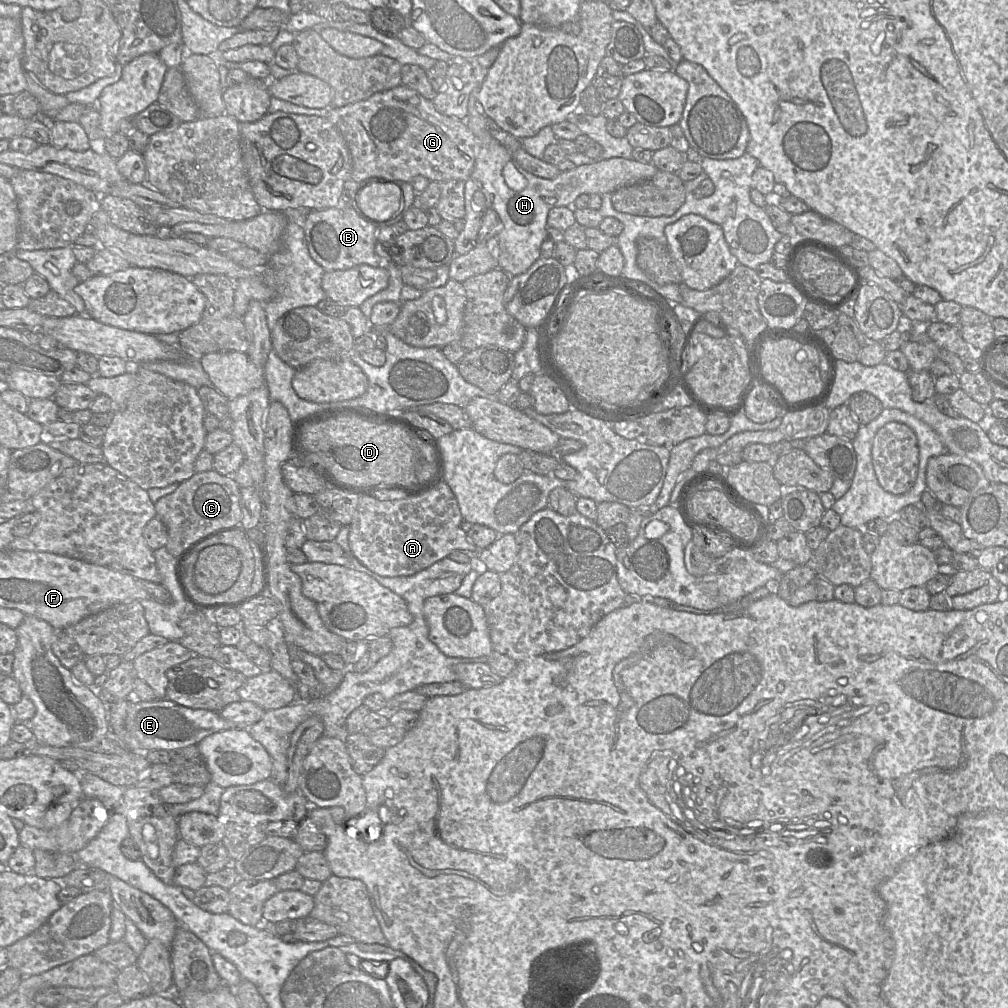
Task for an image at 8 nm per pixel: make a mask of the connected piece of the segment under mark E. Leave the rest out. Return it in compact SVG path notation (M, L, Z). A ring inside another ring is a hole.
M168 699L149 702L132 700L125 721L124 746L133 752L146 753L151 750L172 751L190 745L198 745L205 737L228 729L237 728L224 719L219 712L191 709Z

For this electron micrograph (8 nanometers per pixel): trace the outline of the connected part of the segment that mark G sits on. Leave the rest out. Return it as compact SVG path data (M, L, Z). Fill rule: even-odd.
M403 84L377 92L359 102L330 107L326 110L325 117L337 127L347 143L352 159L351 179L357 183L371 179L410 182L416 176L423 176L434 182L466 181L474 169L476 139L465 120L440 113L433 101Z

